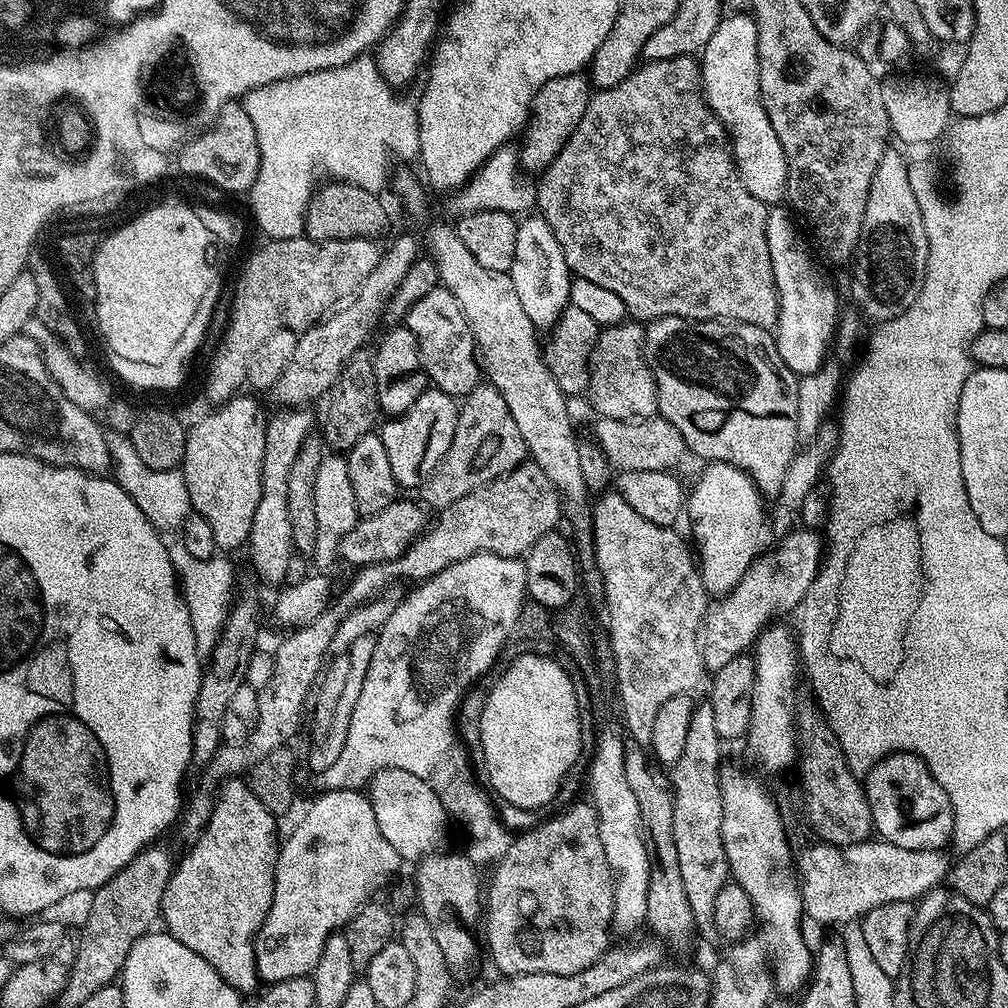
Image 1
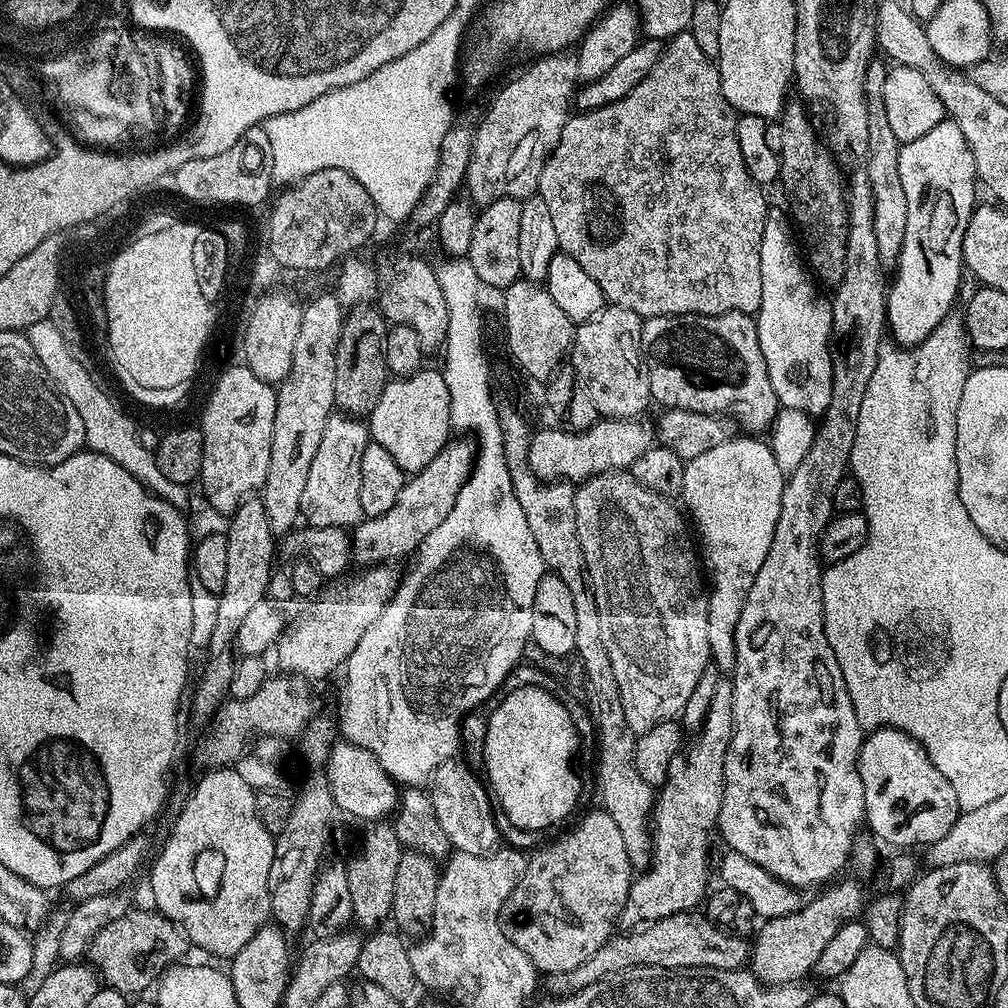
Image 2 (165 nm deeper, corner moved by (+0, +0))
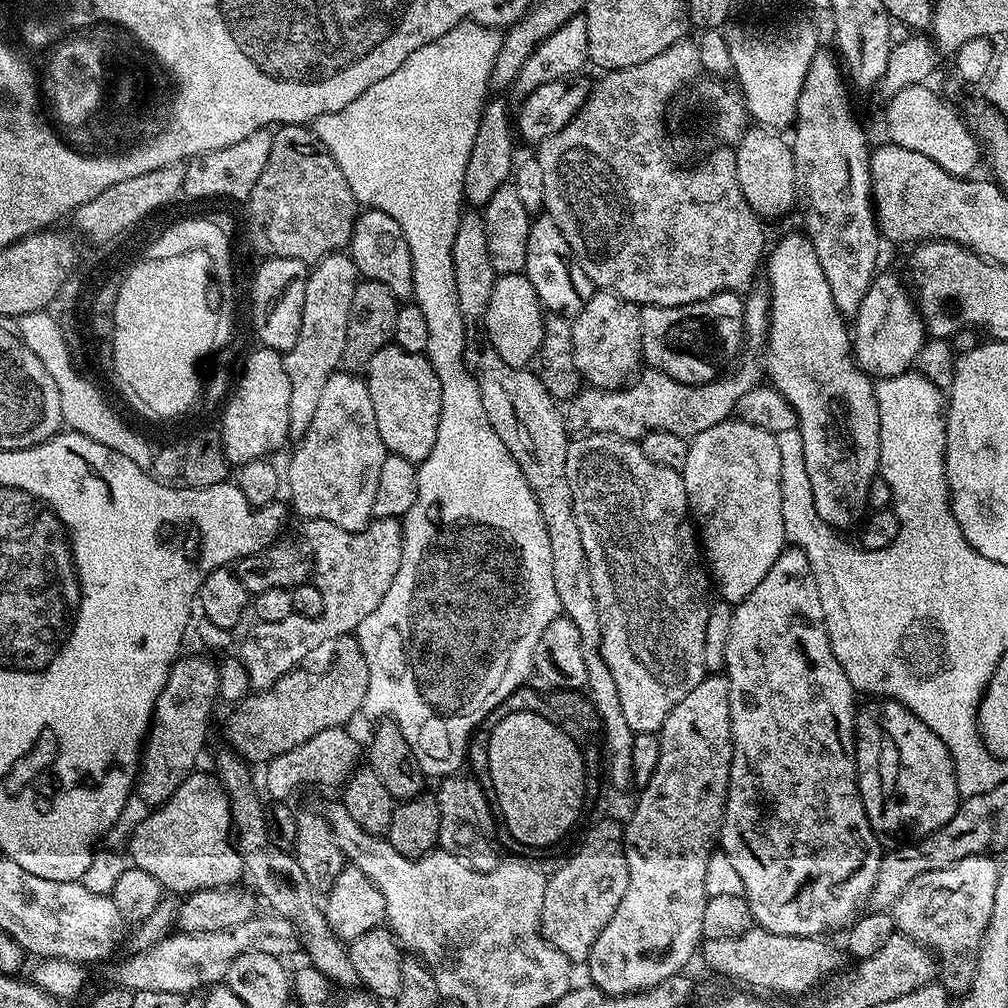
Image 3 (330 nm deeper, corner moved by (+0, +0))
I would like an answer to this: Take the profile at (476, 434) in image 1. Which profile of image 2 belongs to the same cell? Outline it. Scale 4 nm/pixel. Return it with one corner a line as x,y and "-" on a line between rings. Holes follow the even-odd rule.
449,439
448,445
441,450
420,472
409,475
404,481
398,499
386,514
361,519
351,533
352,558
360,566
391,565
392,560
403,556
411,557
420,544
450,514
462,486
472,472
477,449
464,440

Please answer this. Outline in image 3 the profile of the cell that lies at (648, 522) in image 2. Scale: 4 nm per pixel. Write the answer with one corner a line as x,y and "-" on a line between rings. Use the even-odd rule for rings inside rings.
593,432
591,434
580,434
577,440
575,437
569,443
568,449
566,450
566,482
570,482
570,494
574,498
574,522
578,522
578,534
582,534
582,550
586,550
586,562
590,566
590,586
594,590
594,598
598,606
598,618
600,619
600,653
604,655
606,666
610,666
610,674
614,674
614,686
618,686
618,702
622,702
622,714
626,714
626,722
630,722
630,730
632,732
659,733
660,728
666,722
666,714
670,714
670,710
674,710
674,706
678,706
678,702
682,702
682,698
686,698
686,694
690,694
690,690
694,690
694,686
698,686
698,682
702,682
706,675
704,655
706,654
706,618
708,617
708,609
710,607
710,599
708,600
710,576
706,571
705,565
702,563
702,549
698,543
698,533
693,521
690,519
688,495
686,494
683,475
677,469
658,466
658,462
650,462
650,458
646,458
646,454
642,454
639,443
635,440
623,440
621,436

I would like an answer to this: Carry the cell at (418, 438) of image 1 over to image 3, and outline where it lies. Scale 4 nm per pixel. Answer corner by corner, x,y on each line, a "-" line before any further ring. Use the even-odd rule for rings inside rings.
389,342
370,358
366,383
374,406
374,422
378,422
378,434
382,434
385,449
391,455
413,462
425,460
430,450
434,450
434,438
438,438
438,422
442,414
442,386
427,355
410,354
396,343

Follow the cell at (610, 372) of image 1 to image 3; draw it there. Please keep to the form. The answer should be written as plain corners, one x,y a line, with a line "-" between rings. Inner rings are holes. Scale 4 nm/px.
596,290
572,320
574,362
591,387
615,390
627,385
637,371
636,363
642,360
640,310
641,305
624,300
618,294

